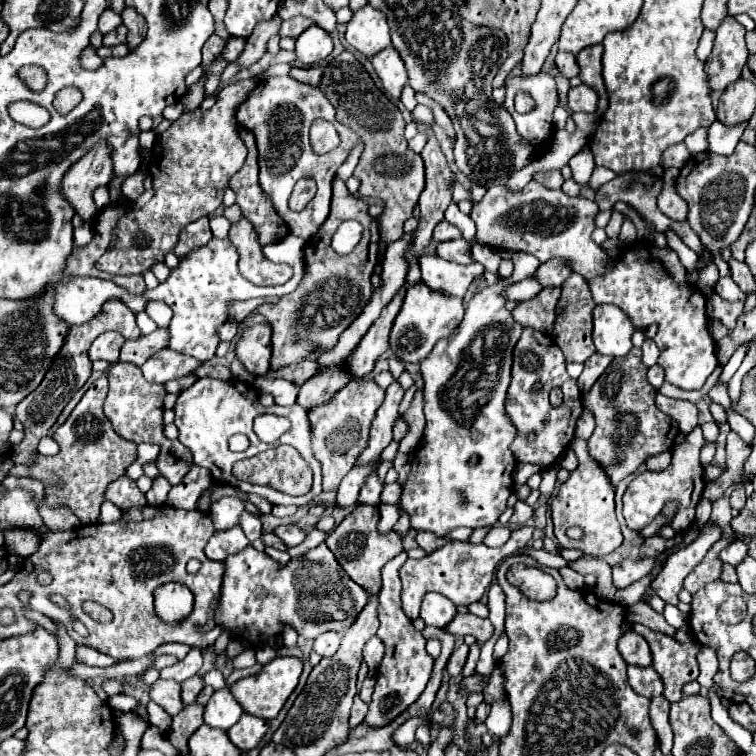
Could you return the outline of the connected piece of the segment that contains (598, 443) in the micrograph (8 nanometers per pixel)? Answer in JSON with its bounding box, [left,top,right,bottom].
[584,348,680,484]

